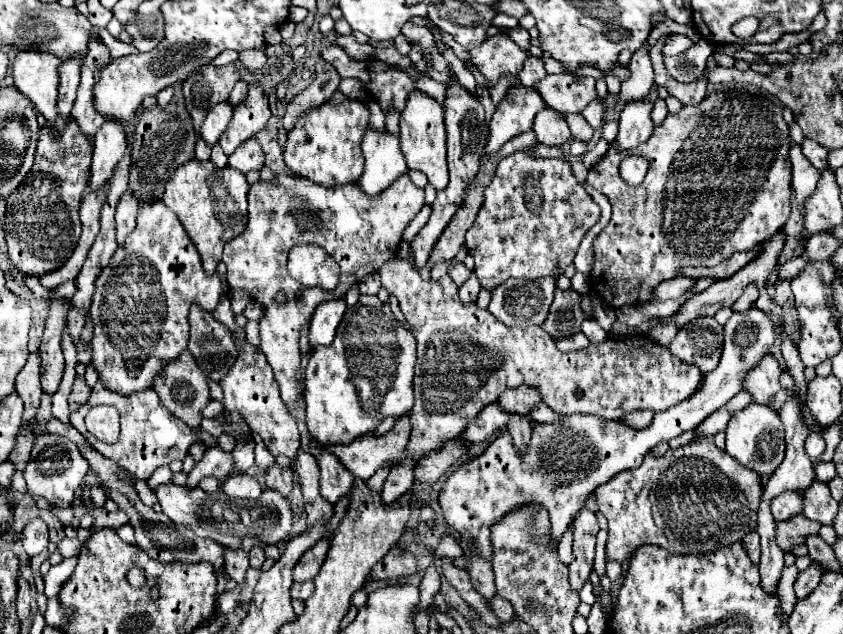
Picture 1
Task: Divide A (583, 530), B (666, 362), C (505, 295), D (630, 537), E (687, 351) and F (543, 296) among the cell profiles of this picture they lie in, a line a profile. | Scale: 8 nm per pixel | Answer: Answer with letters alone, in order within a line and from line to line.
A
B
C F
D
E

